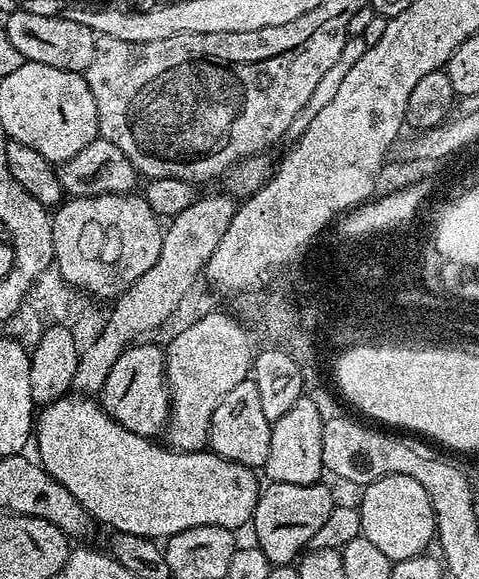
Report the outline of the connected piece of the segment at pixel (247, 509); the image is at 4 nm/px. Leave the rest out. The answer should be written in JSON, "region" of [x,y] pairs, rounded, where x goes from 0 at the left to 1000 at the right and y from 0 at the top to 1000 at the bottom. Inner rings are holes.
{"region":[[[134,686],[96,698],[79,712],[69,737],[69,765],[81,770],[79,798],[161,858],[184,889],[205,902],[209,896],[225,903],[234,919],[347,934],[386,914],[420,907],[453,907],[491,917],[522,905],[545,846],[545,832],[532,822],[539,819],[526,808],[447,786],[438,775],[370,779],[349,769],[330,772],[324,763],[322,756],[269,748],[269,741],[244,734],[244,727],[236,727],[190,686]]]}

